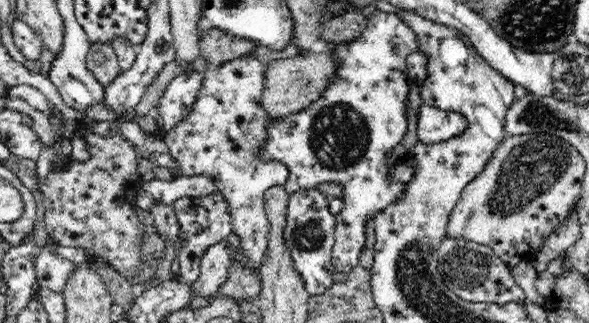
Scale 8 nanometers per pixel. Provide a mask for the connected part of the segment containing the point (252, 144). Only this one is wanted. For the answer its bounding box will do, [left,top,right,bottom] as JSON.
[156,58,289,271]

